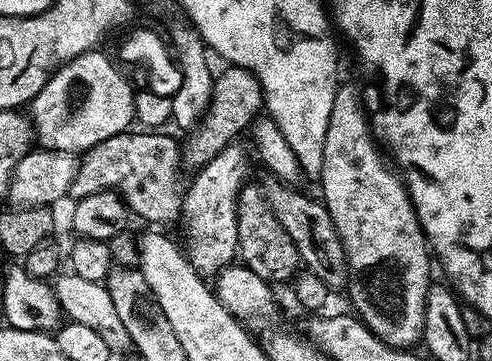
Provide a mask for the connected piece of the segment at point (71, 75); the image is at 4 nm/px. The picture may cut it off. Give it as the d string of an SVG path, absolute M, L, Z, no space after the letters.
M100 50L84 52L57 68L46 86L42 86L32 99L30 119L34 140L40 148L83 154L98 146L98 142L106 142L106 138L129 131L134 110L134 88L128 85L127 78Z

